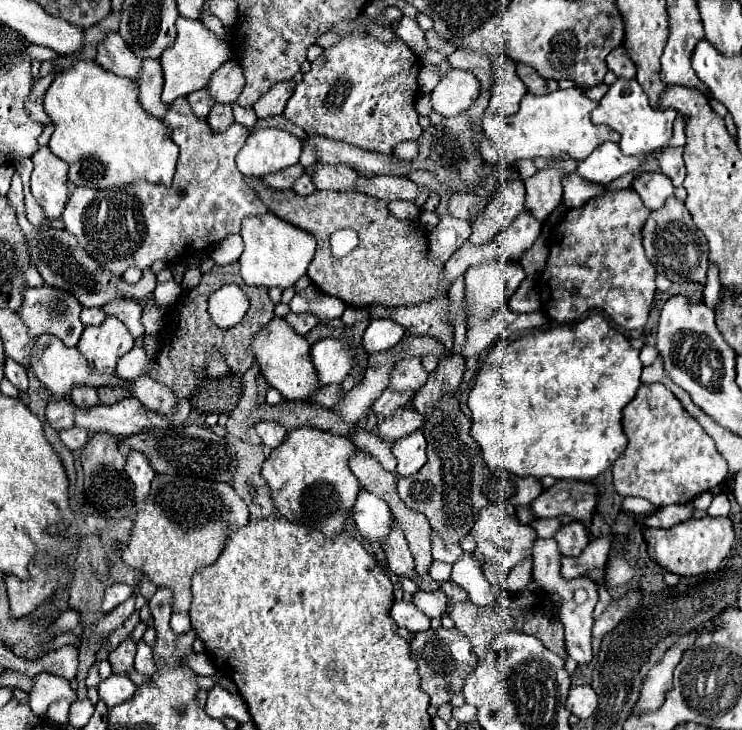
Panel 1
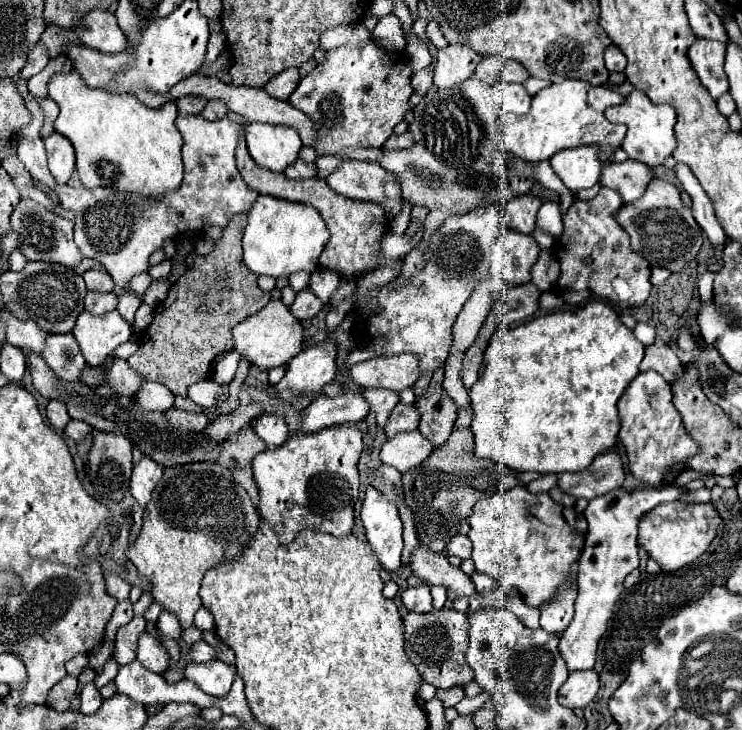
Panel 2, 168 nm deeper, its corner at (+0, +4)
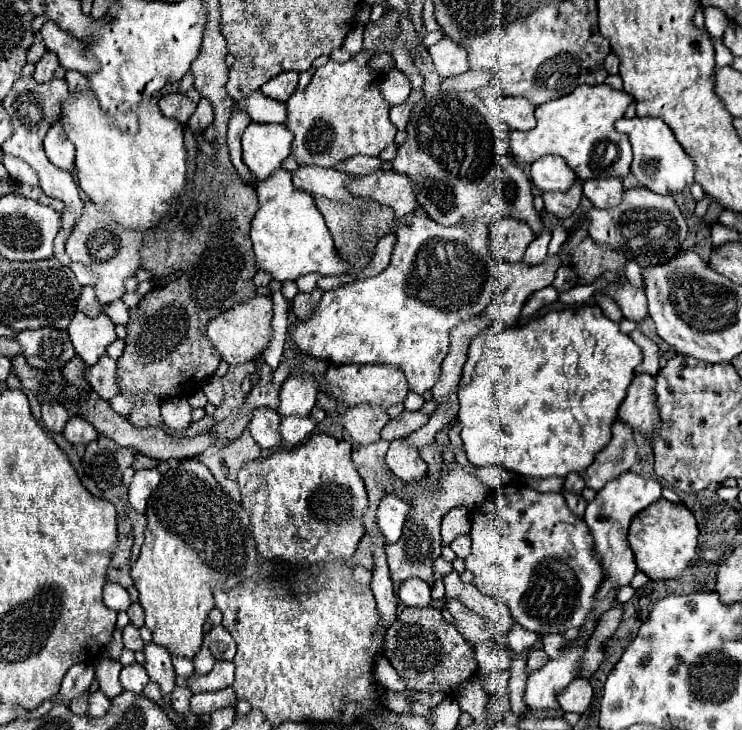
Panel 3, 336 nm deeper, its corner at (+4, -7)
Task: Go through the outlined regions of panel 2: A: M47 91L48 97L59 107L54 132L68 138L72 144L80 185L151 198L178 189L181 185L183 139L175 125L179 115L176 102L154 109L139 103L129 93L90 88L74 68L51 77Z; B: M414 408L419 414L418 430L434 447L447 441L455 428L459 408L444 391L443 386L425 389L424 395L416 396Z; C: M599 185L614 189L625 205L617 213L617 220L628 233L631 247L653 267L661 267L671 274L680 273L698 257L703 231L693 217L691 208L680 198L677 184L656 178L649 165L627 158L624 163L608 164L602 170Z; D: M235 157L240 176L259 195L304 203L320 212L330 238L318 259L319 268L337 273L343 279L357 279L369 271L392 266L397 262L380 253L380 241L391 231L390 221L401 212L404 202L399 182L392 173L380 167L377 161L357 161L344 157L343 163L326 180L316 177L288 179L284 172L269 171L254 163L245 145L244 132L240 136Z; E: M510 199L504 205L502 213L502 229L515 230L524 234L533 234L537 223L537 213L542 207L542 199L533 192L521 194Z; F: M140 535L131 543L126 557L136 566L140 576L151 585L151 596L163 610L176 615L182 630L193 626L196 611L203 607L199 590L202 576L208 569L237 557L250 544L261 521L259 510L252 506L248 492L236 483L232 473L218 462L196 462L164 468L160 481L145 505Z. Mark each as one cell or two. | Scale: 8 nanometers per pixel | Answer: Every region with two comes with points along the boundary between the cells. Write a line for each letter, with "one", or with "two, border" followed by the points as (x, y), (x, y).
A: one
B: one
C: two, border (656, 178), (647, 185), (639, 197), (625, 203)
D: two, border (326, 180), (325, 182), (339, 194), (376, 202), (391, 218)
E: one
F: one

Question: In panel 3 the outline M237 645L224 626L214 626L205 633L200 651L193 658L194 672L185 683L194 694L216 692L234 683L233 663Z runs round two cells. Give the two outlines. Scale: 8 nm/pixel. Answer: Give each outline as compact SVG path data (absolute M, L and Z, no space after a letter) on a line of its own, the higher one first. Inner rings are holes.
M214 626L205 633L200 651L193 658L196 675L206 675L218 660L233 661L237 651L234 637L224 626Z
M218 660L214 668L206 675L193 674L185 680L187 687L194 694L199 692L216 692L231 687L234 683L235 665L230 660Z

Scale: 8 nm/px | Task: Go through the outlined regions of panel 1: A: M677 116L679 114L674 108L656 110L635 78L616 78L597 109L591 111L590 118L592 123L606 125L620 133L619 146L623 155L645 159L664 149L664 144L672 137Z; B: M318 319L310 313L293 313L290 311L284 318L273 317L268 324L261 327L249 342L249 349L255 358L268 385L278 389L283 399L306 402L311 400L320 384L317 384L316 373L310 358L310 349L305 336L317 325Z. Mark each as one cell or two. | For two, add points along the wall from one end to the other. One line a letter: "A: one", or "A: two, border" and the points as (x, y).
A: one
B: two, border (282, 318), (293, 328), (304, 336)

